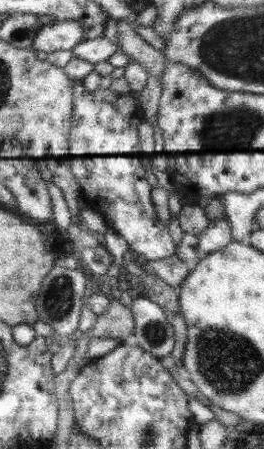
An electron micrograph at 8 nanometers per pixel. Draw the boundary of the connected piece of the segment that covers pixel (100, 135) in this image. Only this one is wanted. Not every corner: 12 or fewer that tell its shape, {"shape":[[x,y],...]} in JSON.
{"shape":[[72,83],[65,157],[140,155],[130,92]]}

